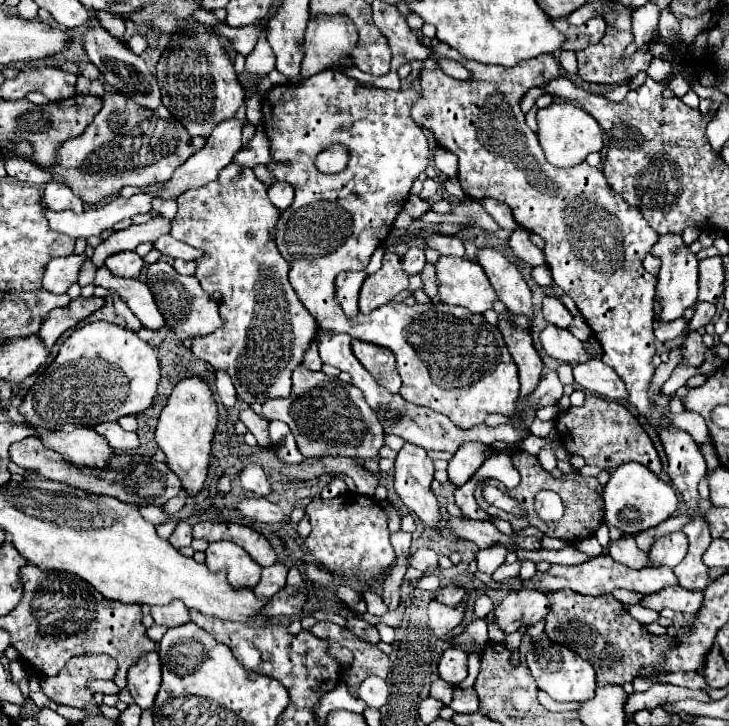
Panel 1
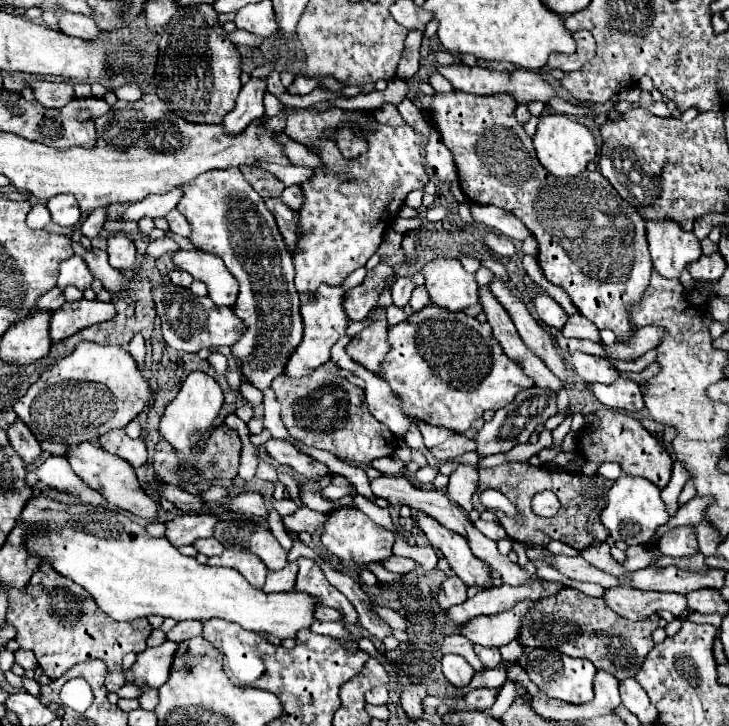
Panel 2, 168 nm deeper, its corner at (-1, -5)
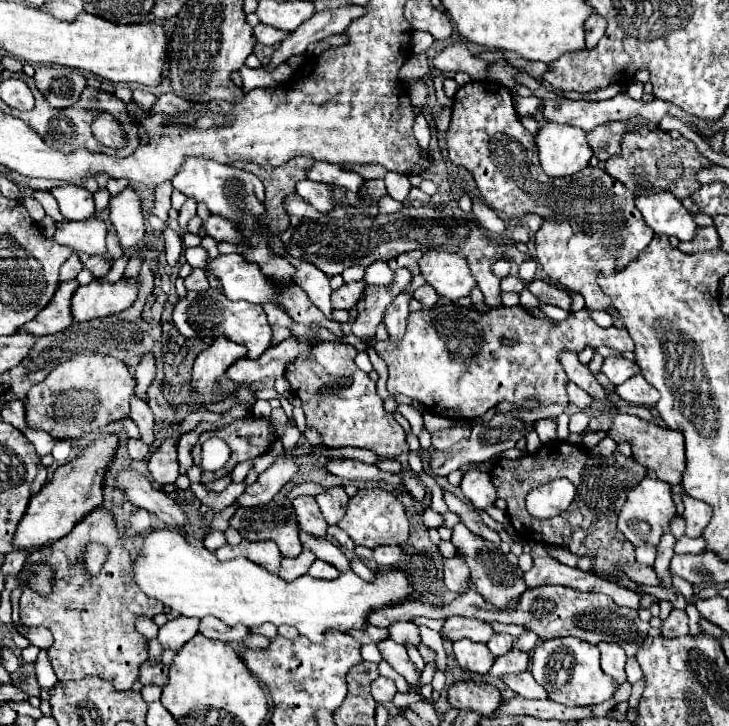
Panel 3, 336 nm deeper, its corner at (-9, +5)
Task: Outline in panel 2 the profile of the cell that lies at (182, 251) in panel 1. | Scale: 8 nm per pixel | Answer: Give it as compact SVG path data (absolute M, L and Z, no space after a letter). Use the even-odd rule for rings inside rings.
M176 250L172 262L192 274L196 280L206 282L208 296L218 306L232 306L238 296L238 282L228 272L226 264L208 252L202 250Z

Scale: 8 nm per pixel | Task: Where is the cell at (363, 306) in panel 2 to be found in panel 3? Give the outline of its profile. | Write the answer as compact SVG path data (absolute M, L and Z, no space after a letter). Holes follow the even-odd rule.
M350 282L350 284L342 284L338 290L332 292L332 306L336 310L350 310L358 298L362 296L366 282Z

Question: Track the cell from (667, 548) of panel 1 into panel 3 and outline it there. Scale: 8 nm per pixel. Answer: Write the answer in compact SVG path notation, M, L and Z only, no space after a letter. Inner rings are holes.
M682 494L682 502L686 506L684 510L684 520L686 520L686 536L690 538L698 538L702 534L702 530L706 528L706 524L712 518L712 508L706 502L694 500L688 494Z

